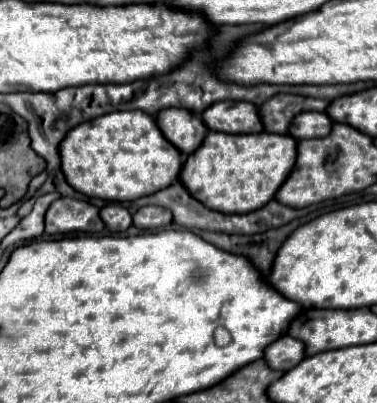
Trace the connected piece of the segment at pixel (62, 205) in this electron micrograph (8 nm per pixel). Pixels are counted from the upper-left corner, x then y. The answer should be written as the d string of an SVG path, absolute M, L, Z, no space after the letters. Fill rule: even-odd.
M61 197L45 215L45 233L99 233L103 231L99 209L87 201Z

